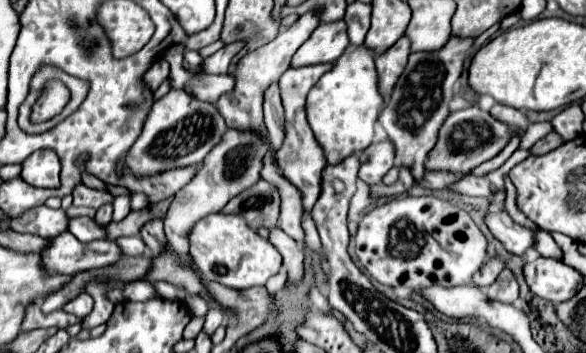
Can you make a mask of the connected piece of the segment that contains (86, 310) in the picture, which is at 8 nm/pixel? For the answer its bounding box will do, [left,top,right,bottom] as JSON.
[64,293,94,319]

